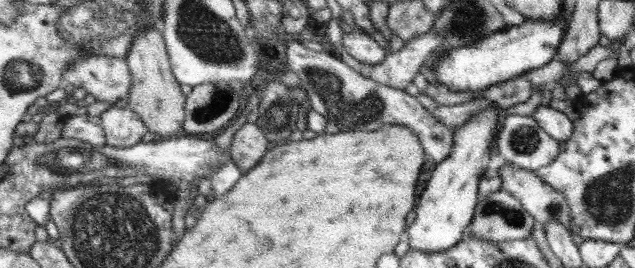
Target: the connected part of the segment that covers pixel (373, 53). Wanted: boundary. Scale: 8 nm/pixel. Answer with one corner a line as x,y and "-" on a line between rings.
360,29
344,35
342,48
353,60
368,65
378,65
387,58
385,49

